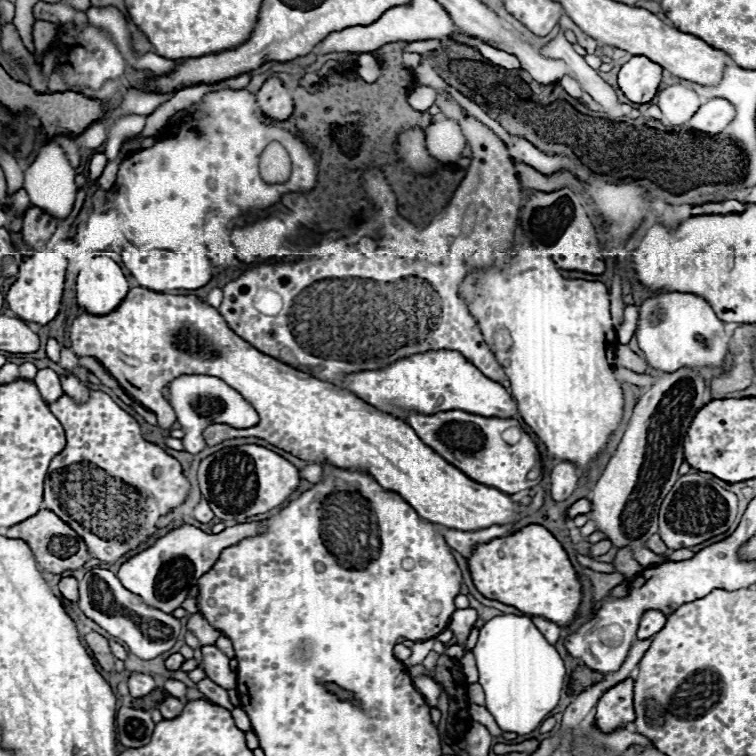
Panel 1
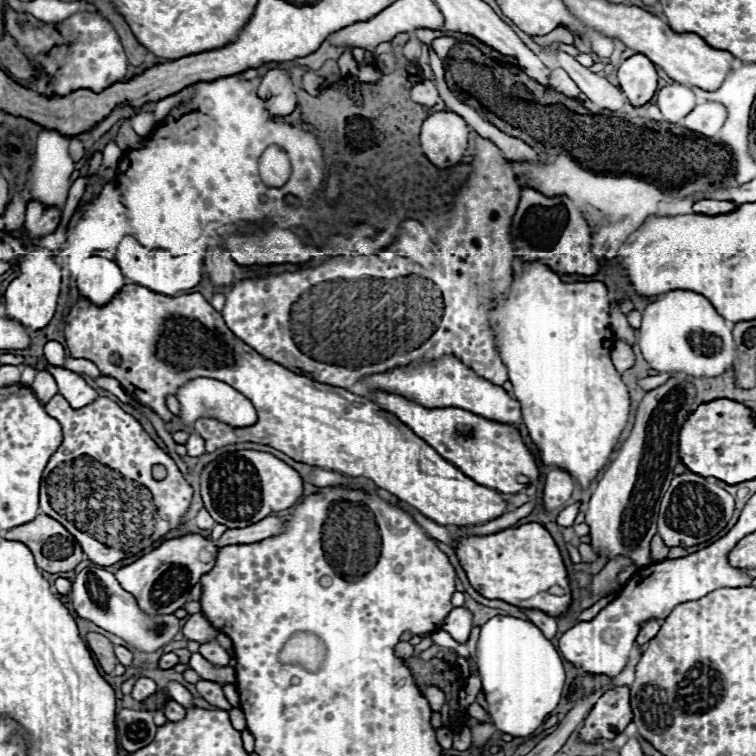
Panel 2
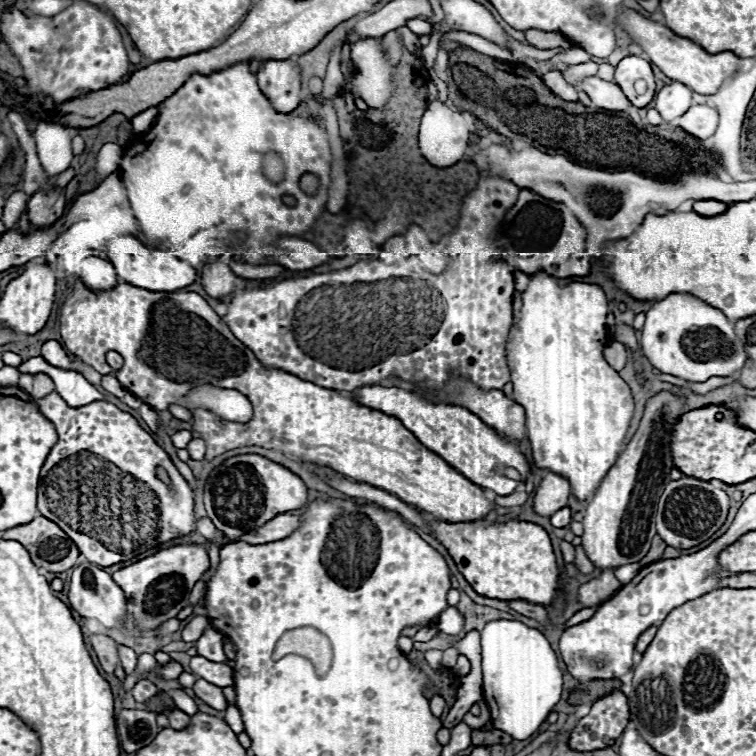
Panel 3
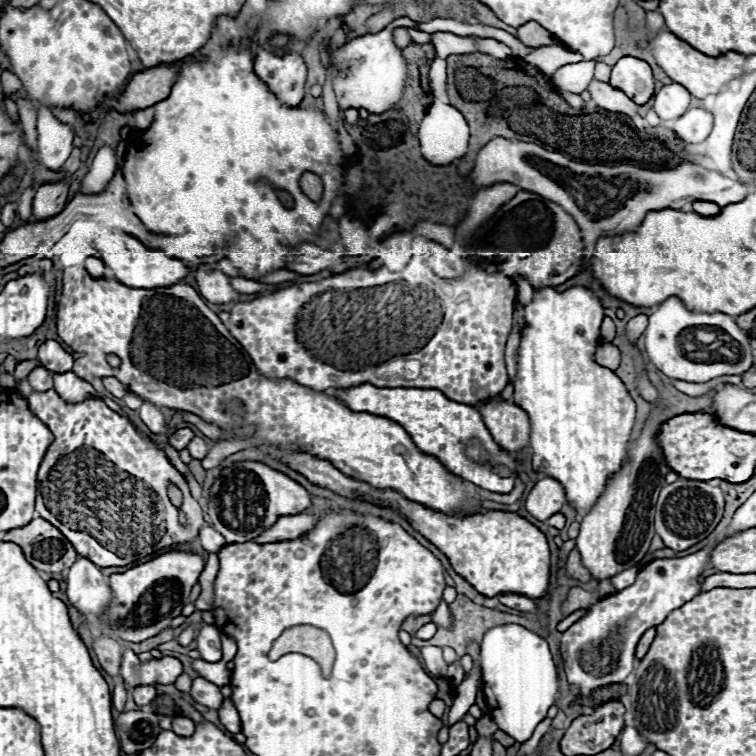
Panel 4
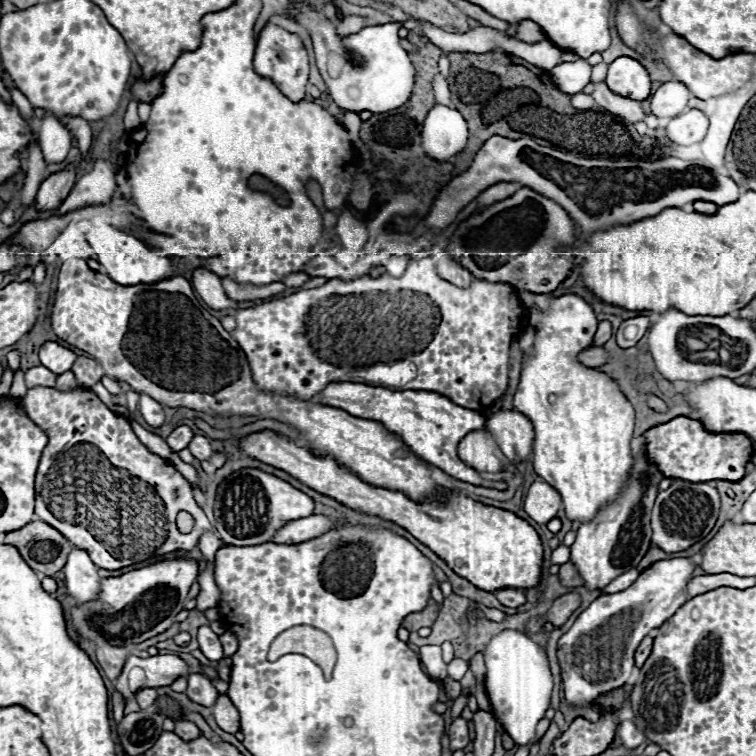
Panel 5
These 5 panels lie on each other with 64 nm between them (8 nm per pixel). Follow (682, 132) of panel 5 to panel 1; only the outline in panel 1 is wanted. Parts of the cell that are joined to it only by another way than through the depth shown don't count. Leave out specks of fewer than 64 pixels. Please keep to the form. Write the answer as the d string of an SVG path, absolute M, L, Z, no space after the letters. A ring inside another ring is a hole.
M712 98L700 106L700 110L690 118L690 126L708 134L722 132L736 116L736 108L726 98Z

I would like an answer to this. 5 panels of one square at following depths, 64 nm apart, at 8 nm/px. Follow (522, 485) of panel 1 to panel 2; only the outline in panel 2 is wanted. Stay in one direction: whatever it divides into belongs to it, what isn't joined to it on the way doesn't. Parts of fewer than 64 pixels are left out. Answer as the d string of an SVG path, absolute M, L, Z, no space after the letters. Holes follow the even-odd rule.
M376 392L372 398L384 410L396 414L406 426L410 426L416 432L416 436L420 436L442 458L446 458L450 464L462 470L476 484L494 488L502 494L516 494L526 488L526 484L518 482L518 476L538 480L536 458L512 424L486 420L462 408L422 408L402 396L386 392Z

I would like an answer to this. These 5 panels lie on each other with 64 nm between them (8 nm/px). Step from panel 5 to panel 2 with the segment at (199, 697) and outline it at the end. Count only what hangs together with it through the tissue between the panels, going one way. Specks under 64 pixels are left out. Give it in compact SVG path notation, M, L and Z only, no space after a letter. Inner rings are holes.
M200 680L200 682L196 684L196 690L198 690L198 694L200 694L204 700L208 700L212 706L224 708L224 710L232 710L232 706L228 704L228 700L226 700L220 684L210 682L210 680Z

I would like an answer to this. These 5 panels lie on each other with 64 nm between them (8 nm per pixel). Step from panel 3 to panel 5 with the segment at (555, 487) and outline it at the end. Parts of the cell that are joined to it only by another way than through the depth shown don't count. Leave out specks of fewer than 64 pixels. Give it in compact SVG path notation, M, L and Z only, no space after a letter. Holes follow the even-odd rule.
M534 482L530 486L526 500L524 500L524 510L538 524L550 522L558 514L560 508L562 508L560 492L554 490L548 482Z

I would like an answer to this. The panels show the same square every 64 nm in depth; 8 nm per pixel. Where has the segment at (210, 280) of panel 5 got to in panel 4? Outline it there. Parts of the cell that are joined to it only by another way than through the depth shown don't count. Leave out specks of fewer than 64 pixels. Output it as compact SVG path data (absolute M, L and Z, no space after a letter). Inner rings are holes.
M204 264L196 270L196 282L200 294L212 304L226 304L240 300L240 294L232 288L230 276L216 268L216 264Z

